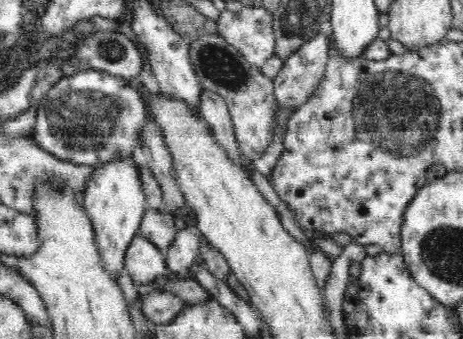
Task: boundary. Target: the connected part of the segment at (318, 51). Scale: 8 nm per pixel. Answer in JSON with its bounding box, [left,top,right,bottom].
[272,31,329,110]

